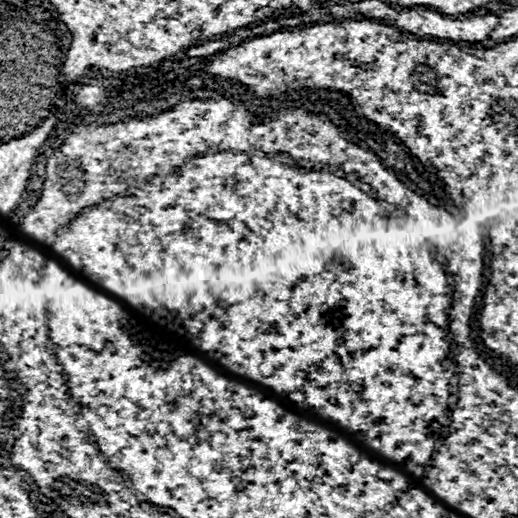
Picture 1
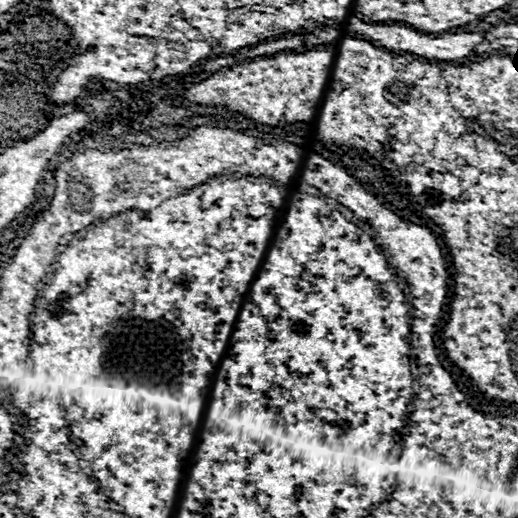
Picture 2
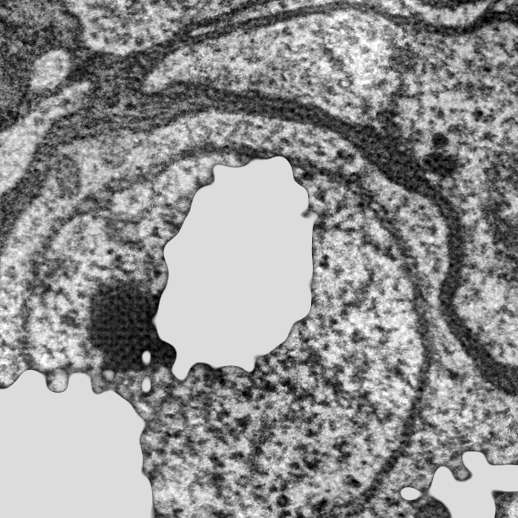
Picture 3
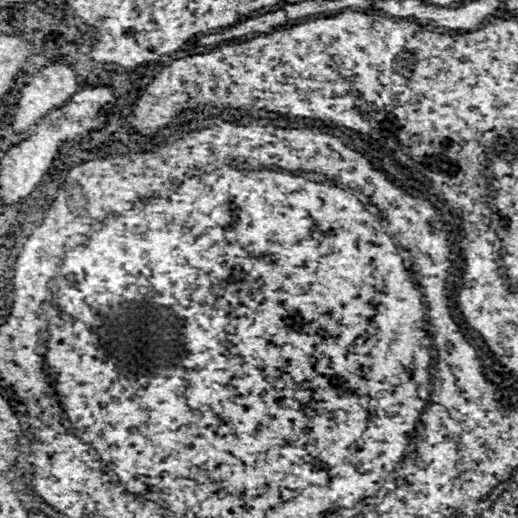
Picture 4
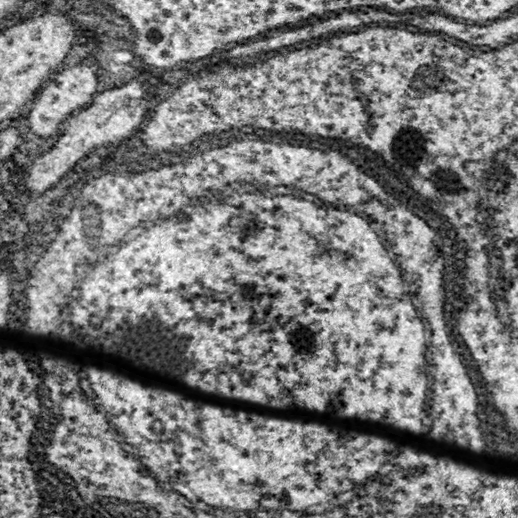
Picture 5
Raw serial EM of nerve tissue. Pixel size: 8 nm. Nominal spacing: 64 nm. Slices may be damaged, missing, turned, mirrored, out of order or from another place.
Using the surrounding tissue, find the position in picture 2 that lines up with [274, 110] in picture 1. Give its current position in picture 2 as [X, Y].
[282, 129]

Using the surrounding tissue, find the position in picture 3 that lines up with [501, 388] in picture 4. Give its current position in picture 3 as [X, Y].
[488, 388]

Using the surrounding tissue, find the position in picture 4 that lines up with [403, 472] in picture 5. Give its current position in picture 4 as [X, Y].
[396, 488]

